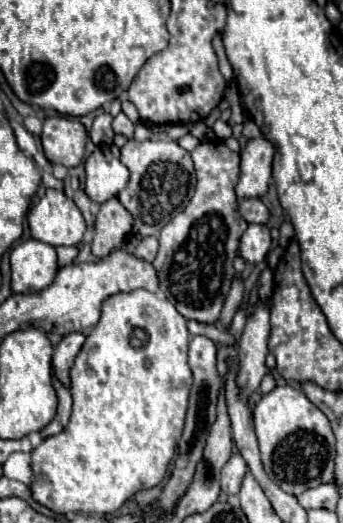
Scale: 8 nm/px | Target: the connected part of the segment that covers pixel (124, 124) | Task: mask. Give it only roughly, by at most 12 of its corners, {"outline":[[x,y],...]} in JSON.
{"outline":[[124,113],[114,117],[114,133],[132,139],[134,125]]}

